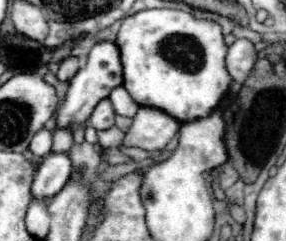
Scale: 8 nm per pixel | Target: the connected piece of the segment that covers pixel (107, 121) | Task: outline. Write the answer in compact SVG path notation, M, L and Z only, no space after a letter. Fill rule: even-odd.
M101 99L99 105L95 107L95 111L89 117L89 125L93 125L97 131L109 129L115 125L115 111L109 99Z

